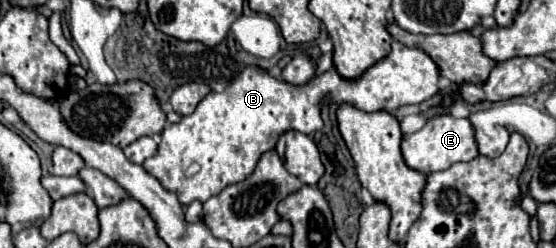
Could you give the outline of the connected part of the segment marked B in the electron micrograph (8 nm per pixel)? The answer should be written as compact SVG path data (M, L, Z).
M398 40L392 42L390 54L378 64L374 64L372 68L368 68L358 82L344 80L336 74L336 70L330 70L310 80L308 84L292 86L268 76L268 72L256 66L248 66L242 72L242 76L238 76L238 80L234 80L234 84L230 84L224 92L212 92L210 96L206 96L206 100L202 100L202 104L198 104L194 114L184 116L178 124L170 124L162 132L158 152L152 158L144 160L142 166L148 174L158 178L166 190L174 192L180 204L190 204L194 200L206 202L210 196L218 194L222 188L248 178L258 162L258 156L266 150L272 150L276 146L278 136L284 134L286 130L298 130L302 134L320 131L324 125L320 115L321 109L331 102L338 102L338 104L350 102L364 112L376 112L376 110L394 112L400 106L420 104L424 100L430 100L438 90L440 90L440 68L436 66L436 62L424 50L408 48Z

